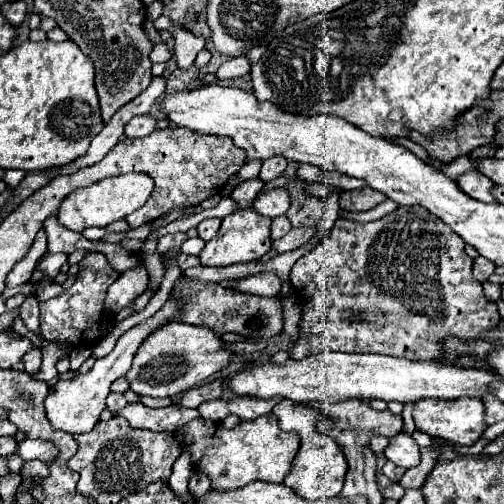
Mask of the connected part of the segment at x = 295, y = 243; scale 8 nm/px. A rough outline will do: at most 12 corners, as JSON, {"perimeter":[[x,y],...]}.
{"perimeter":[[292,227],[288,235],[276,239],[278,253],[294,251],[308,243],[314,227]]}

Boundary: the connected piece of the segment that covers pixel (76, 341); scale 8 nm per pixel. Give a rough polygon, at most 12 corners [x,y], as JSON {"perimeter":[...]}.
{"perimeter":[[88,253],[72,287],[40,303],[40,335],[70,345],[112,331],[108,287],[120,277]]}

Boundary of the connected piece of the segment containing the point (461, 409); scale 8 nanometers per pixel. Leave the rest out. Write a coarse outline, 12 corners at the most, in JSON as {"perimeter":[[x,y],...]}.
{"perimeter":[[478,397],[420,399],[418,431],[472,445],[484,431]]}

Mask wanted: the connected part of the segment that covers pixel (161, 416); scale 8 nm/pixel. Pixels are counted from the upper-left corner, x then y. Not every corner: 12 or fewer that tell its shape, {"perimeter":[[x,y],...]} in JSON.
{"perimeter":[[128,403],[118,411],[132,427],[180,431],[196,409],[150,409]]}

